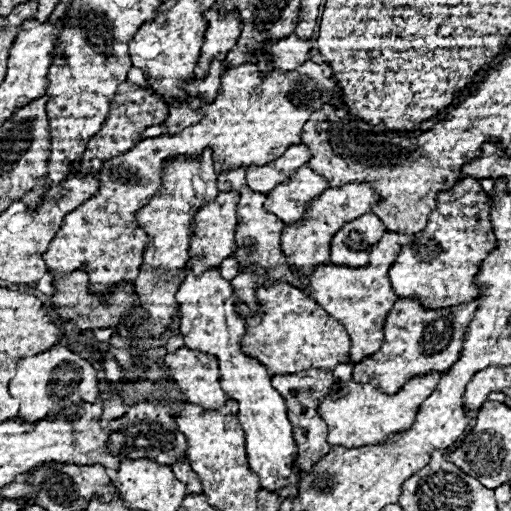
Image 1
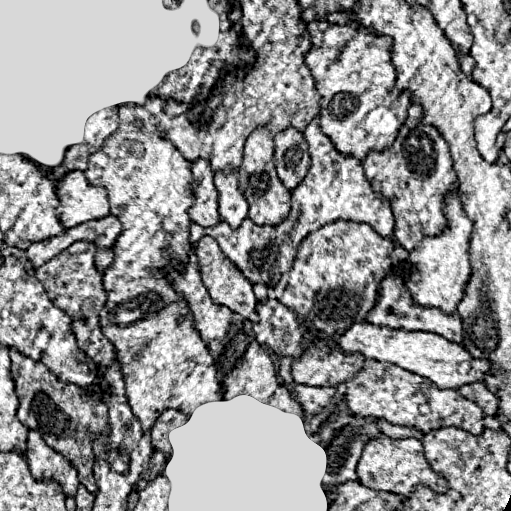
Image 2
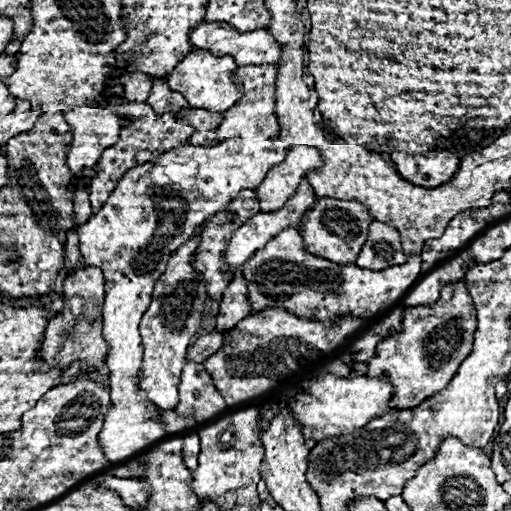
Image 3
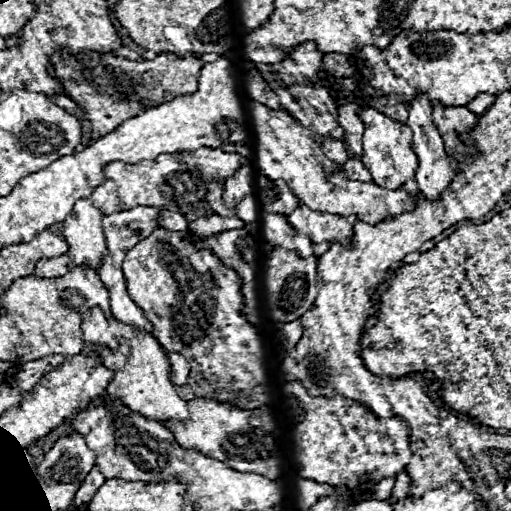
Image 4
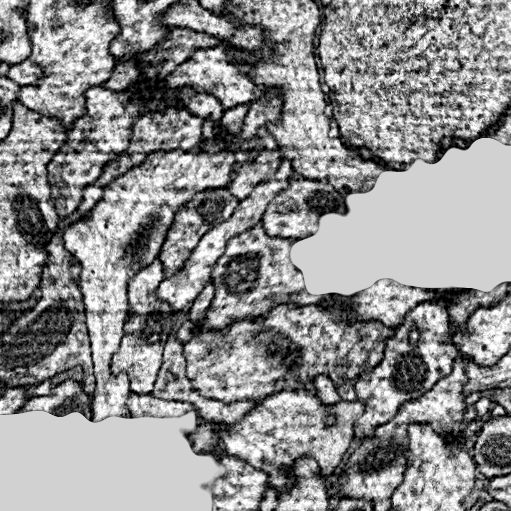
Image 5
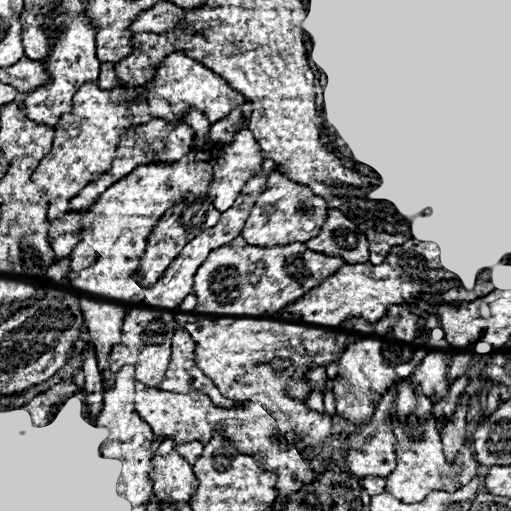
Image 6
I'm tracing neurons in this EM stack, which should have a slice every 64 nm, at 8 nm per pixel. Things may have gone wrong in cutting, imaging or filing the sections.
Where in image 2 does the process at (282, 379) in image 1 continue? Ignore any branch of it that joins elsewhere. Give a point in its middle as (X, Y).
(396, 307)

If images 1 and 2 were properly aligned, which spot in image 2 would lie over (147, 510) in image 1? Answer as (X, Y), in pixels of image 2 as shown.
(413, 480)

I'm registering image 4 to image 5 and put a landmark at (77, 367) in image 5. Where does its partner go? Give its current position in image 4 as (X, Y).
(90, 124)

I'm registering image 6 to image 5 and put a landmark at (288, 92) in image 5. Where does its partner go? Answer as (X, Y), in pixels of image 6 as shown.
(278, 94)

